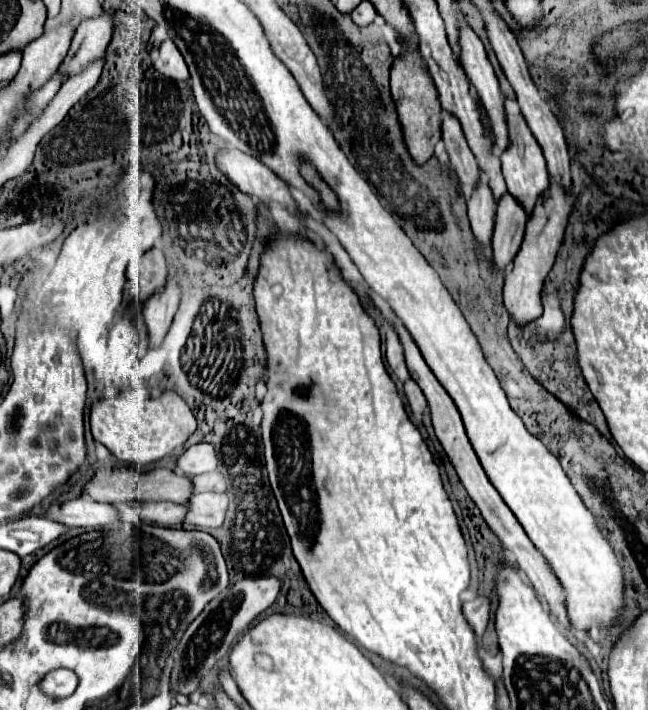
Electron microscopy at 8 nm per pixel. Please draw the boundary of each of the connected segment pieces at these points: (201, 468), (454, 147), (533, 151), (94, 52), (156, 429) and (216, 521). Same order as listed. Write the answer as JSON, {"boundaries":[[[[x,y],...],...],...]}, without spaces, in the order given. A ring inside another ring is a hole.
{"boundaries":[[[[193,444],[177,458],[177,472],[185,476],[207,474],[217,470],[217,454],[211,444]]],[[[447,114],[443,118],[441,142],[445,146],[449,162],[455,170],[455,174],[459,176],[463,188],[473,188],[479,180],[479,166],[477,166],[473,152],[469,150],[469,146],[465,142],[465,134],[461,130],[461,124],[457,122],[457,118],[453,118],[453,114]]],[[[507,114],[507,130],[509,130],[509,148],[501,152],[501,168],[503,168],[503,178],[507,182],[509,192],[525,206],[527,214],[533,212],[533,206],[537,198],[541,196],[541,190],[549,186],[549,172],[547,164],[541,152],[539,142],[533,138],[523,114]]],[[[109,14],[85,20],[81,22],[81,26],[77,26],[75,36],[71,40],[71,48],[65,60],[61,62],[61,66],[69,70],[69,78],[83,72],[91,62],[103,58],[105,48],[111,40],[111,28],[113,22]]],[[[123,390],[115,398],[97,400],[91,406],[91,434],[101,442],[117,460],[133,466],[149,466],[187,442],[195,432],[197,422],[185,400],[173,392],[165,390],[157,398],[139,398],[133,390]]],[[[193,494],[193,498],[187,502],[187,514],[183,520],[183,526],[197,526],[201,530],[217,528],[225,520],[227,512],[227,494]]]]}

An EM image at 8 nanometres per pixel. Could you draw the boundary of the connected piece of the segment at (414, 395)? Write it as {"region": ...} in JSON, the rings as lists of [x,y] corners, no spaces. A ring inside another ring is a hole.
{"region":[[[409,378],[405,382],[405,394],[407,394],[407,400],[409,400],[409,406],[415,414],[423,414],[423,410],[427,408],[427,400],[421,392],[421,388],[417,386],[417,382],[413,378]]]}

